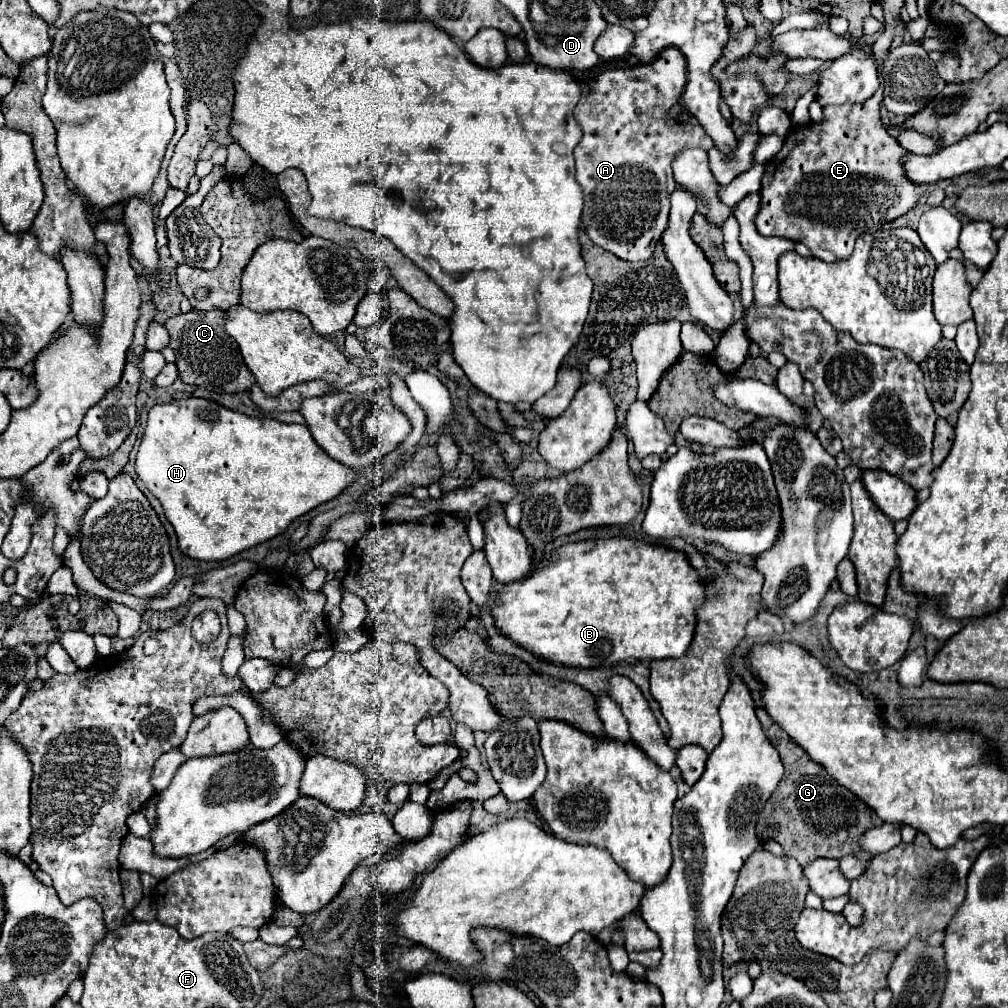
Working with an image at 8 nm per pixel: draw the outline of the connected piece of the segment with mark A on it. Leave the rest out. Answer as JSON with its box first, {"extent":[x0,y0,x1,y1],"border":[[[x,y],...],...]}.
{"extent":[573,49,713,261],"border":[[[667,49],[653,63],[625,67],[633,71],[609,69],[595,79],[591,91],[583,93],[573,115],[583,131],[581,143],[575,147],[575,179],[583,189],[585,207],[583,223],[593,243],[611,251],[625,261],[647,261],[653,255],[655,243],[667,227],[669,197],[677,183],[673,181],[673,161],[677,153],[693,147],[709,151],[713,147],[711,137],[703,127],[689,117],[681,105],[681,93],[685,83],[685,59],[681,51]]]}

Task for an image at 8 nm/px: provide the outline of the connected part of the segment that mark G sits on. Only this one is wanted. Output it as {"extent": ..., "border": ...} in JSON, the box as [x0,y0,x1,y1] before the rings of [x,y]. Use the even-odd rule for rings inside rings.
{"extent":[757,723,883,867],"border":[[[777,723],[769,727],[767,737],[781,755],[785,775],[779,787],[773,791],[771,799],[767,799],[759,815],[757,829],[763,829],[765,825],[771,825],[771,829],[781,827],[777,833],[777,841],[783,845],[789,857],[795,857],[801,863],[801,867],[817,857],[841,859],[843,855],[859,851],[857,835],[883,823],[875,815],[875,811],[871,811],[855,793],[851,793],[831,775],[827,775],[827,771],[819,767],[819,763],[811,761],[809,755],[797,743],[793,743]]]}

